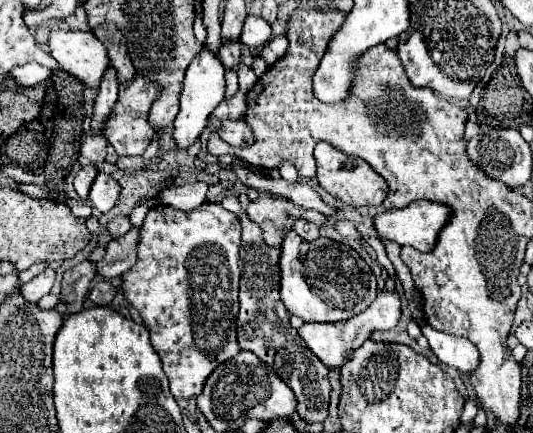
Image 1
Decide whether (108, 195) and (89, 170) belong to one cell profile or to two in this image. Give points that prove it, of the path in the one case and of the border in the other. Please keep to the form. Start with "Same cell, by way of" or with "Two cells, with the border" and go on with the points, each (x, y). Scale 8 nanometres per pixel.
Two cells, with the border (86, 201), (92, 183), (94, 182), (96, 175), (99, 173)

